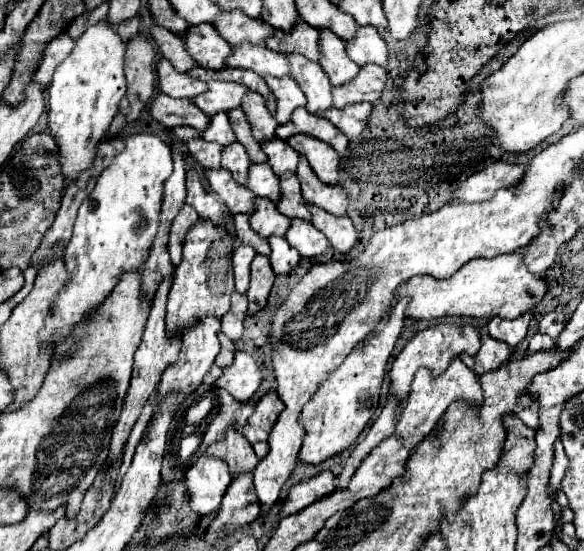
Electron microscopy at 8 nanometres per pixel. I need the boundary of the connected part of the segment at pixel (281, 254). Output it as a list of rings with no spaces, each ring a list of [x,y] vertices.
[[[269,237],[269,245],[271,245],[271,267],[275,275],[283,275],[289,273],[301,259],[301,255],[287,243],[285,237]]]

